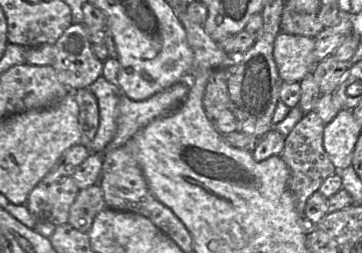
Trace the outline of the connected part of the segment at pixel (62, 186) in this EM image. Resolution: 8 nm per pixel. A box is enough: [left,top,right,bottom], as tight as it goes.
[26,176,80,226]

